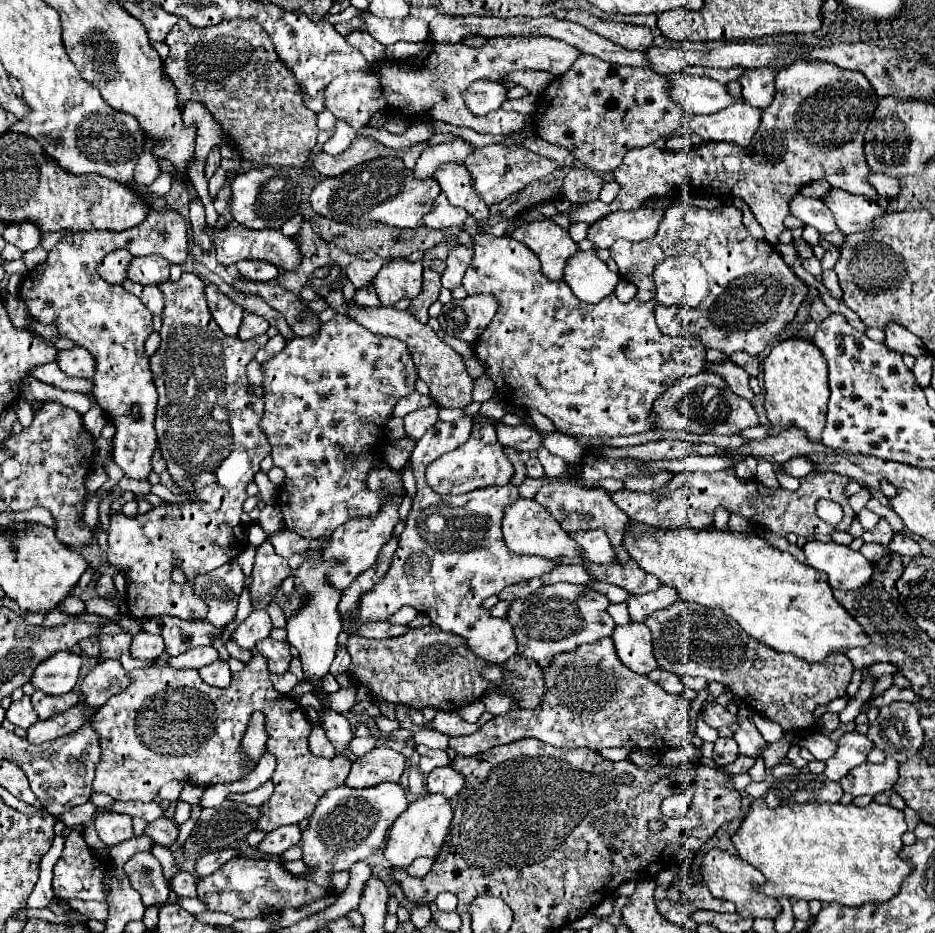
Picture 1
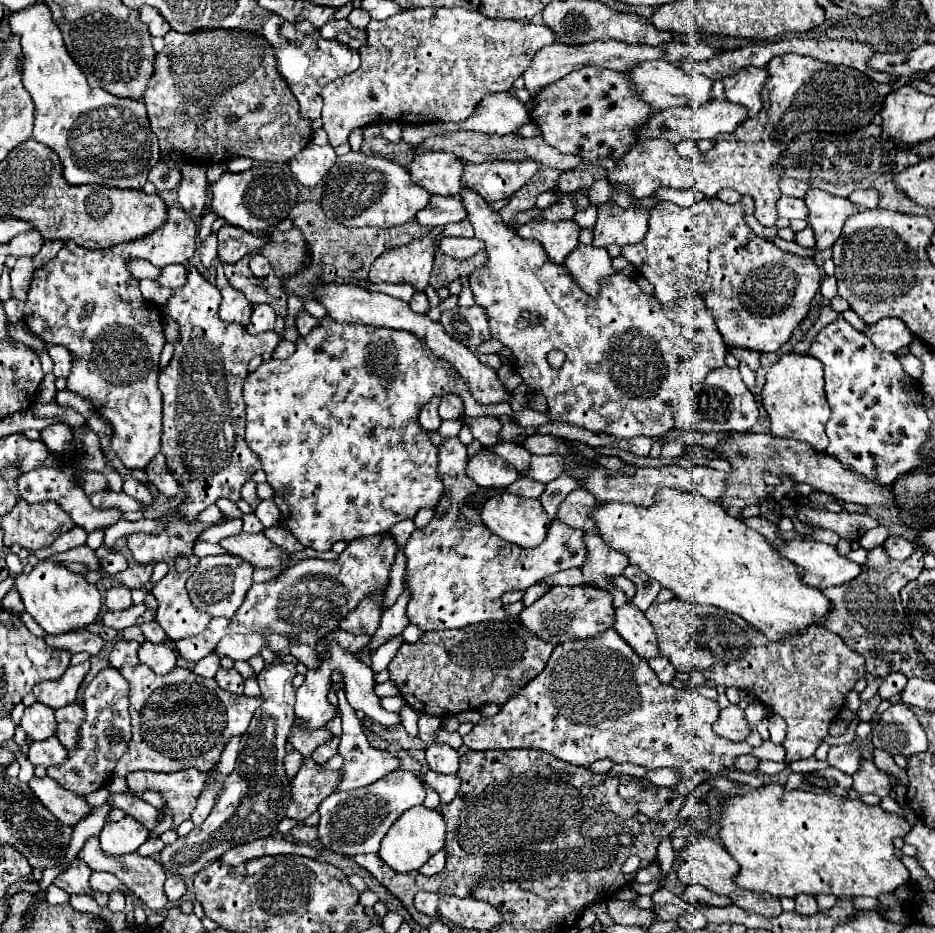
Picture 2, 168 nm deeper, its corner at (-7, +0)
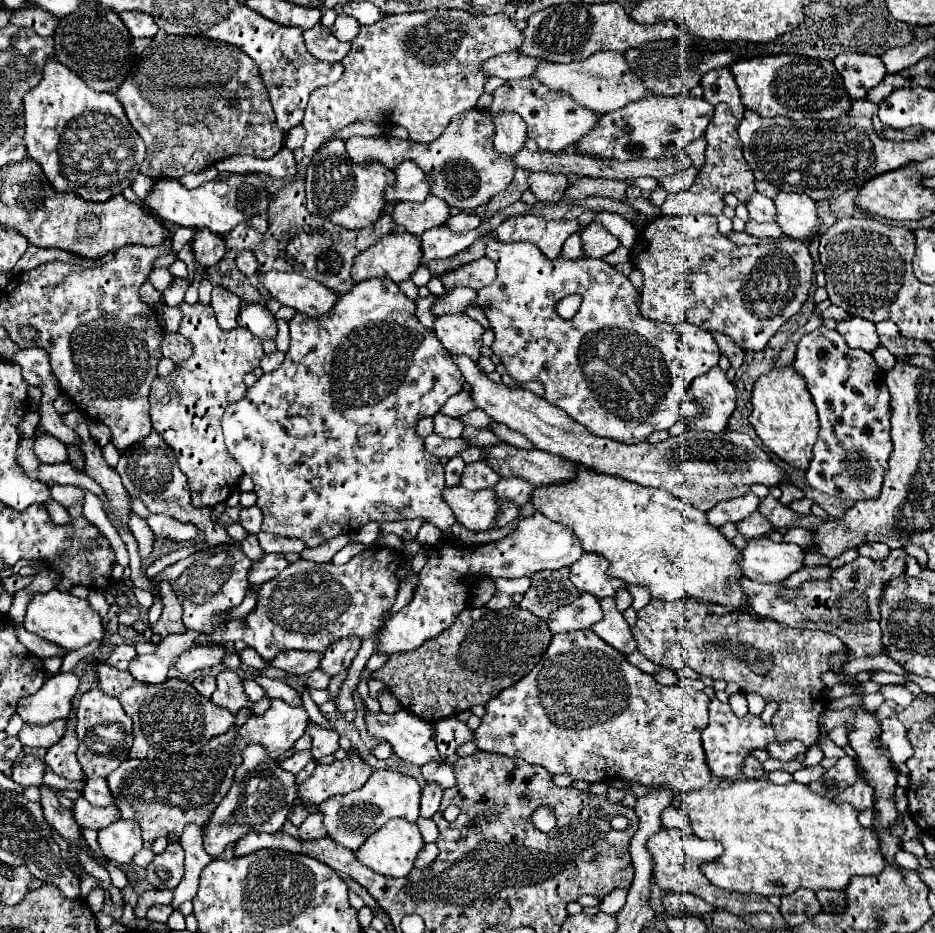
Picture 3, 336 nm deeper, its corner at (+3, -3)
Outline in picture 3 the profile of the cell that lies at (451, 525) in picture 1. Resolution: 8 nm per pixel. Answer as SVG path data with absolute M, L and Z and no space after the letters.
M540 512L532 518L526 518L518 528L498 542L488 542L480 546L460 546L454 540L442 538L438 544L428 548L426 564L418 574L418 586L410 604L398 610L388 622L386 628L378 632L380 646L378 652L408 652L418 648L422 642L438 636L442 630L458 618L462 610L470 606L468 594L472 578L522 578L532 576L540 570L558 570L572 566L582 556L582 542L574 536L572 528L552 522Z

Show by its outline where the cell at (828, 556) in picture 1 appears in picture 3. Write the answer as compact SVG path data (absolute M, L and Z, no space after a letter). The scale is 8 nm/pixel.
M768 538L750 540L742 558L744 576L764 584L782 582L792 572L804 568L804 554L804 548L798 544L772 542Z

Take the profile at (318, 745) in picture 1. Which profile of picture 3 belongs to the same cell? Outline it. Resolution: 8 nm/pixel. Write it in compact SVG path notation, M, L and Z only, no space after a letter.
M302 750L302 752L296 752L296 754L292 754L288 760L284 760L280 766L282 768L286 768L288 772L292 772L292 774L298 774L310 760L314 760L314 756L312 756L312 752L310 750Z

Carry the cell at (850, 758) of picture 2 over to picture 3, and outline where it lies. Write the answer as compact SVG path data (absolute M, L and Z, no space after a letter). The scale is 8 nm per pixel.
M816 764L816 766L804 766L804 768L800 768L798 772L794 772L794 780L800 782L800 784L810 784L810 782L818 780L824 772L826 772L826 768L824 768L822 764Z

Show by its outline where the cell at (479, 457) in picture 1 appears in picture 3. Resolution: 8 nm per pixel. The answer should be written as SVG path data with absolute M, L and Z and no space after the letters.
M474 462L466 464L462 474L462 486L468 490L482 490L482 488L494 488L500 476L486 464L486 462Z

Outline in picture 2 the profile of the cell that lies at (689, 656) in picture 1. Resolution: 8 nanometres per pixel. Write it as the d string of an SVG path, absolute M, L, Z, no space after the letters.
M680 599L652 603L644 611L644 615L656 631L660 655L670 659L676 671L688 671L688 673L702 671L716 685L748 689L758 697L760 703L764 703L772 713L780 715L788 723L786 739L784 739L784 747L788 751L788 757L786 757L788 763L798 761L798 759L808 759L814 755L818 745L828 735L828 727L832 719L840 713L846 693L866 673L864 657L852 651L842 641L840 635L824 627L808 627L802 633L796 633L784 641L770 641L768 637L764 637L764 633L760 633L758 629L754 629L752 625L748 625L742 617L734 613L724 613L722 609L716 609L712 605L684 603Z

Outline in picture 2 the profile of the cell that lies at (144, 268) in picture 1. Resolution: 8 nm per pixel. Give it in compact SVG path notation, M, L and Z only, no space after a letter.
M168 265L162 269L162 277L156 281L162 287L170 287L176 291L186 285L186 269L184 269L184 265Z

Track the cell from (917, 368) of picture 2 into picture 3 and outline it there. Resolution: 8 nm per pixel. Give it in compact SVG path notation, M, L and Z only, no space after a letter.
M884 346L876 348L872 352L872 358L878 362L878 366L884 370L884 372L890 372L890 368L894 368L894 364L898 364L898 358L894 354L890 354Z

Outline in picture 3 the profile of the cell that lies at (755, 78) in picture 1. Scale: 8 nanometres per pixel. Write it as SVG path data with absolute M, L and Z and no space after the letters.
M720 68L720 70L710 70L704 78L702 78L702 88L704 88L704 100L718 106L718 104L728 104L730 112L742 120L744 116L744 108L740 102L740 94L738 94L738 86L734 80L734 74L730 72L730 68Z

